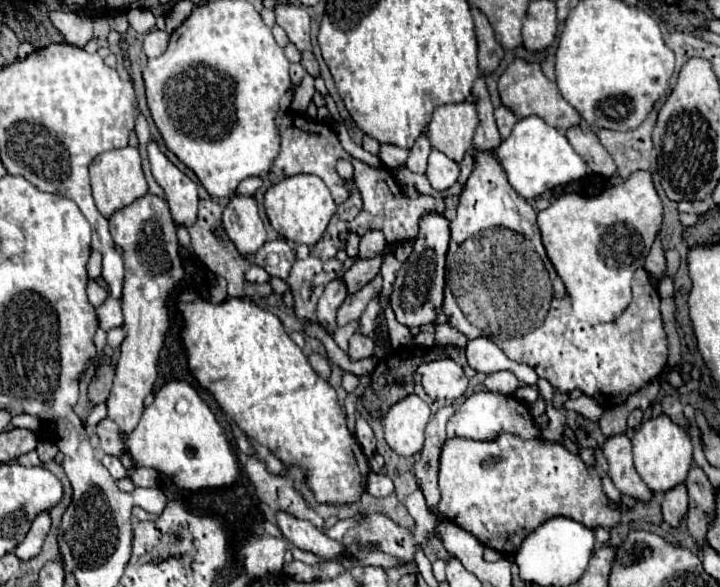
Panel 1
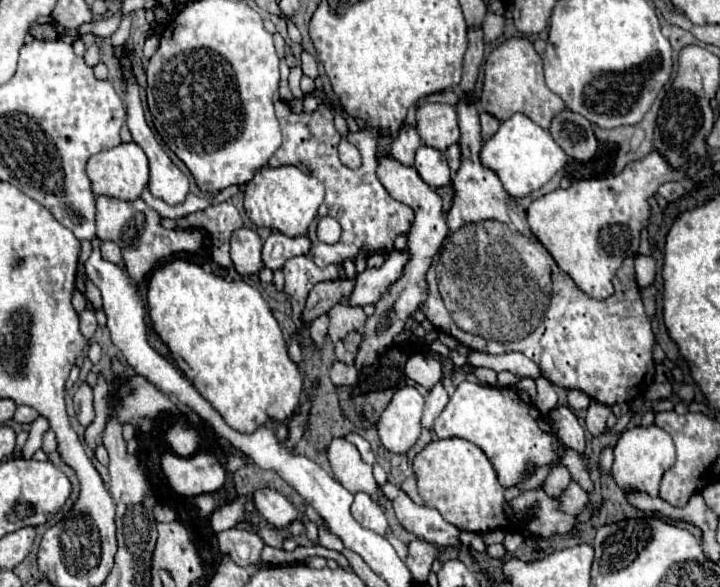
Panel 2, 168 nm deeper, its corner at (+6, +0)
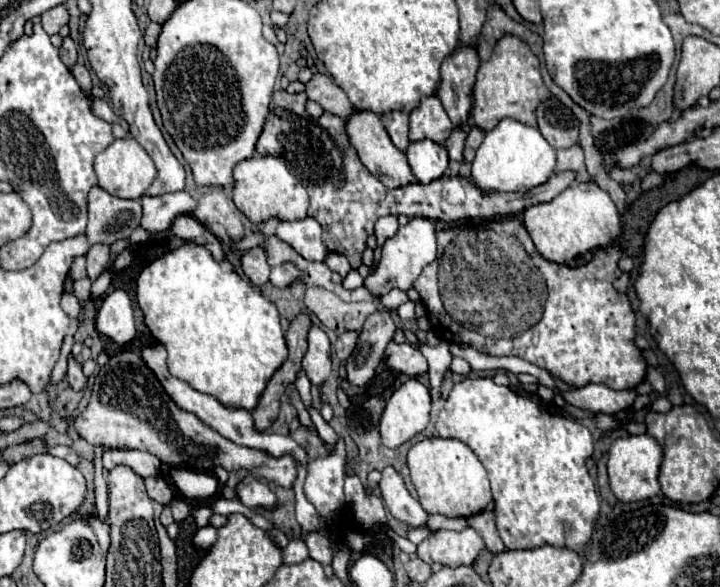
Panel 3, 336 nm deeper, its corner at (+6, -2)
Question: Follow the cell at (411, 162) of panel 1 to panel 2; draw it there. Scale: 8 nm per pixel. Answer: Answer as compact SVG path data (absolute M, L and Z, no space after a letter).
M403 127L395 135L391 145L391 157L395 157L401 165L413 165L415 153L421 147L421 137L415 127Z

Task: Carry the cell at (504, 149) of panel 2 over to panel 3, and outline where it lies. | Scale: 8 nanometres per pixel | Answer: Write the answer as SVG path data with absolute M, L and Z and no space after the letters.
M503 119L495 129L485 133L479 145L471 177L475 187L481 191L529 191L545 183L555 171L555 149L545 141L545 137L535 127L527 127L515 119Z

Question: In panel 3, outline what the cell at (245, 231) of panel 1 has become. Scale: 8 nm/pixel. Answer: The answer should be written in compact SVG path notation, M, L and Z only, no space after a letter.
M261 247L245 251L243 257L241 257L241 267L243 267L243 273L251 279L253 285L263 287L269 281L271 267L269 267L265 251Z

